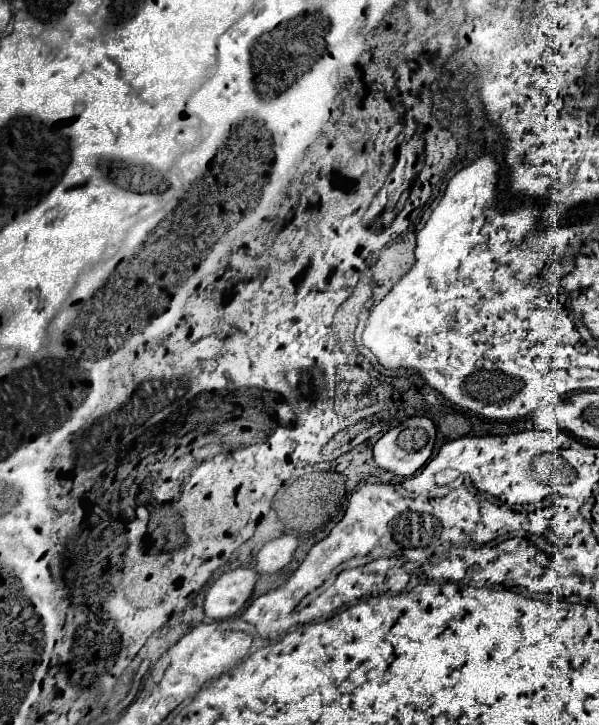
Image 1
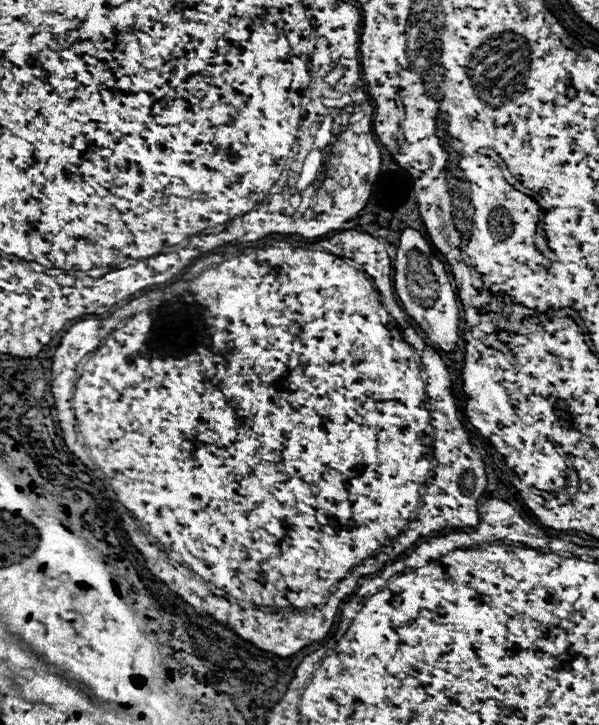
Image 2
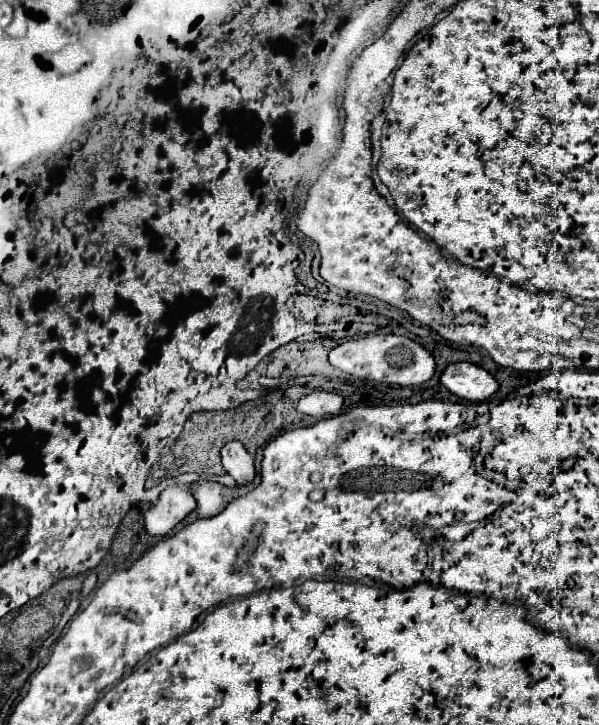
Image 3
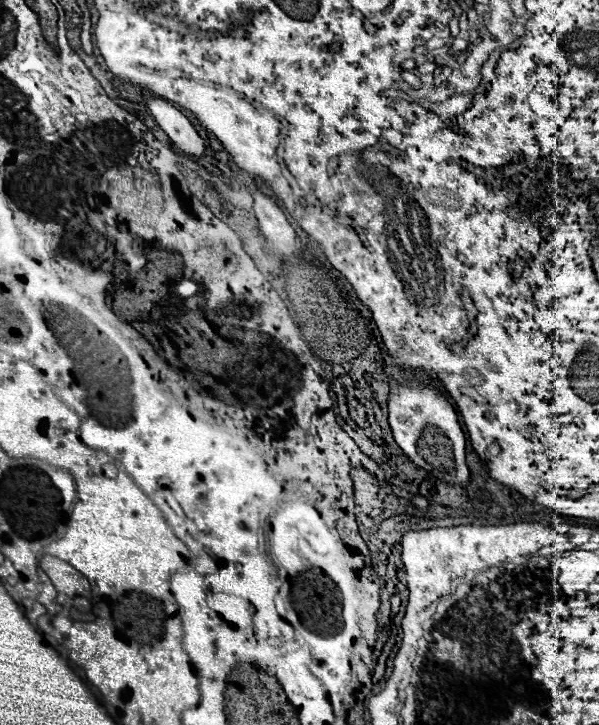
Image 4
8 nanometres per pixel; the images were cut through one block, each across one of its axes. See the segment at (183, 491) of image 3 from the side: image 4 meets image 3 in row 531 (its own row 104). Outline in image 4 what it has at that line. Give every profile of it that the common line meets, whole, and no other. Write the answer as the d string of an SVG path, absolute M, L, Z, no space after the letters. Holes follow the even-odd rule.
M148 96L146 104L148 104L154 120L158 122L158 126L170 136L172 144L178 150L182 150L184 154L196 156L196 158L204 152L202 138L194 130L192 122L178 108L174 108L168 100L164 100L160 96Z

